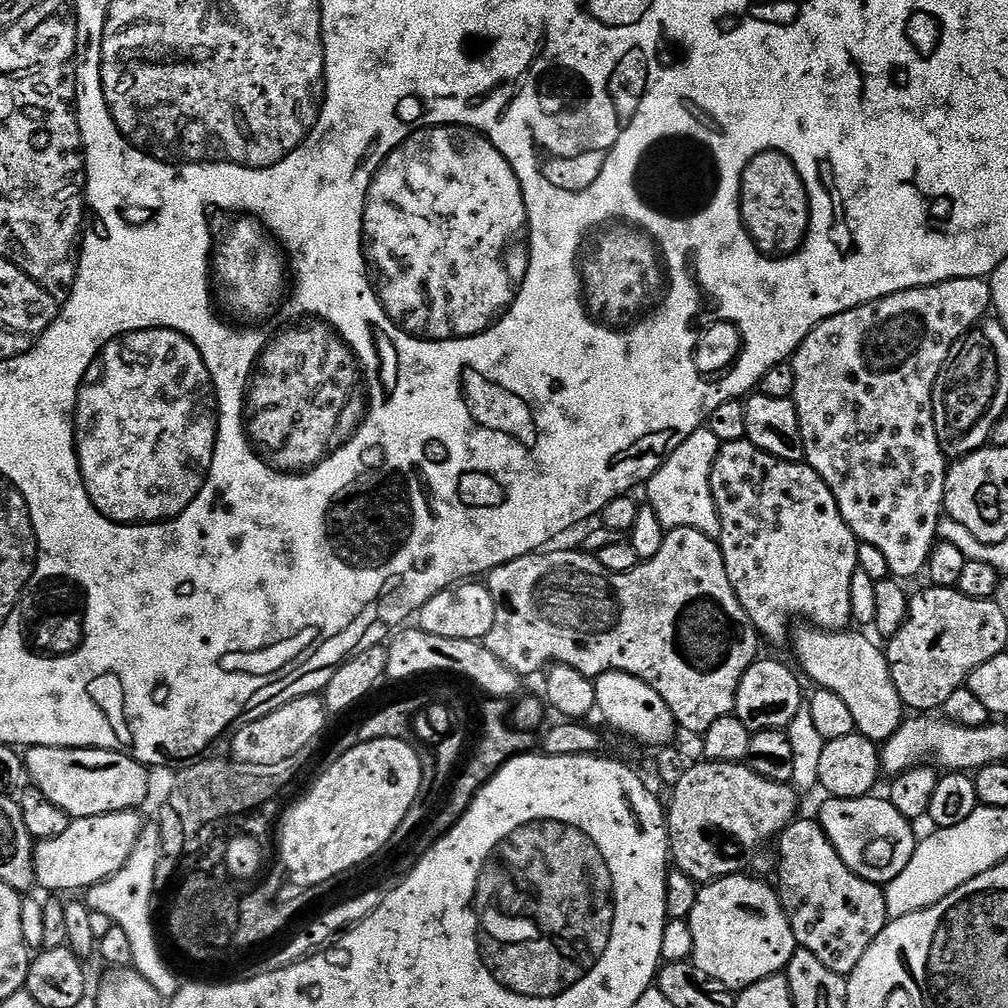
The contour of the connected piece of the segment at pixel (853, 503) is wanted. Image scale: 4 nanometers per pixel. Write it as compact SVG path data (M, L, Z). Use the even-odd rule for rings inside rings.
M975 276L961 280L948 280L944 284L932 284L928 288L911 288L898 294L890 294L881 300L863 304L857 308L846 310L834 318L824 320L800 343L796 355L790 363L794 370L794 394L792 400L798 410L798 418L802 426L802 442L804 443L804 460L830 486L834 498L838 502L838 510L842 518L850 526L860 544L878 546L888 559L888 571L895 579L908 582L911 576L925 571L932 550L938 543L937 532L944 510L944 487L950 461L945 456L938 430L934 422L934 406L932 405L932 387L954 346L971 328L975 328L981 320L989 315L992 308L992 286L987 279Z

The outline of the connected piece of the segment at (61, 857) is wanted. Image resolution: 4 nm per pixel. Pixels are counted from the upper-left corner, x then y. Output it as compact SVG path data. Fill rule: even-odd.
M136 810L111 812L91 816L85 820L73 819L66 834L58 834L53 840L42 840L35 845L32 861L36 871L36 884L44 887L48 894L72 892L75 888L87 890L109 880L130 858L140 837L141 813Z

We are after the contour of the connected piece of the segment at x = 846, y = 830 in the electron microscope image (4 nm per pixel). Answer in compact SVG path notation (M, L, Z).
M876 794L859 796L858 798L825 799L820 808L818 823L830 838L834 850L864 880L871 884L887 886L891 880L898 878L902 870L906 870L906 862L914 854L918 843L918 835L913 821L904 817L887 798L879 800Z

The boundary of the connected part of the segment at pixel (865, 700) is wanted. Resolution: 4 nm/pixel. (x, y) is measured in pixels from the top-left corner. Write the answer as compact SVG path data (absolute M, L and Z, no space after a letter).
M815 628L804 636L806 650L794 656L817 687L838 694L846 702L859 735L882 744L900 729L906 709L889 672L887 653L868 637L850 633L823 629L820 636L816 636Z

